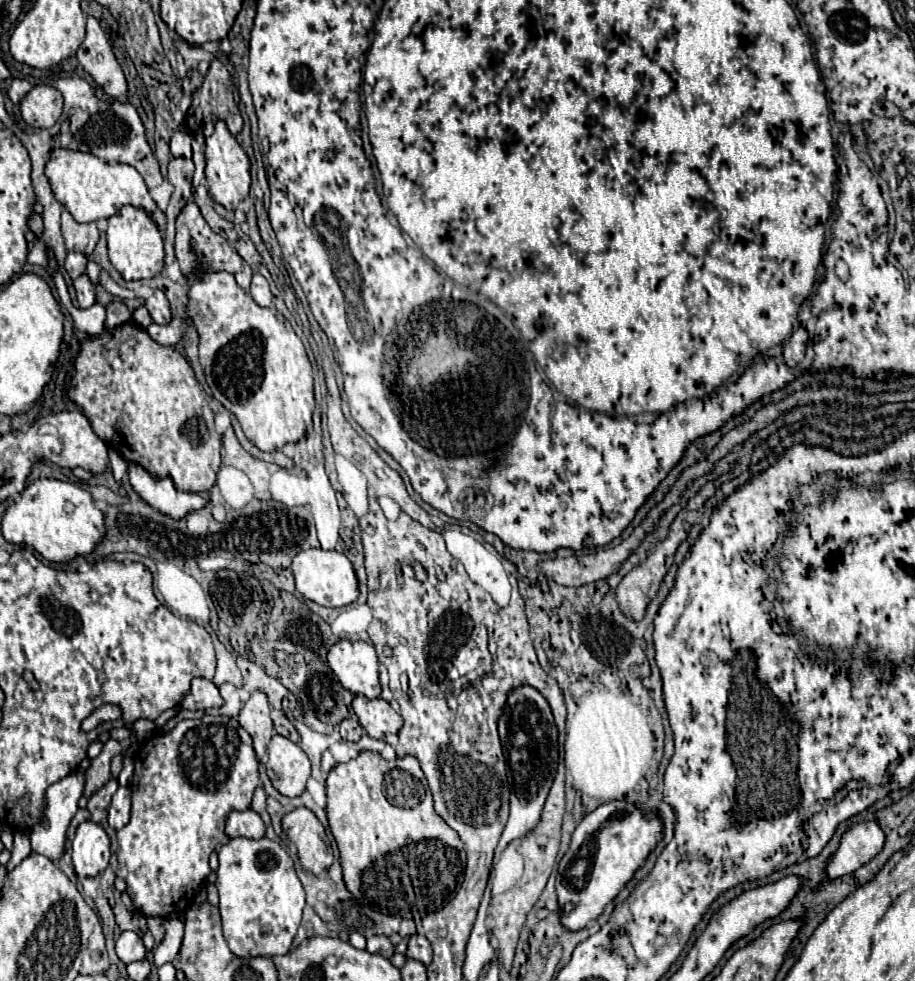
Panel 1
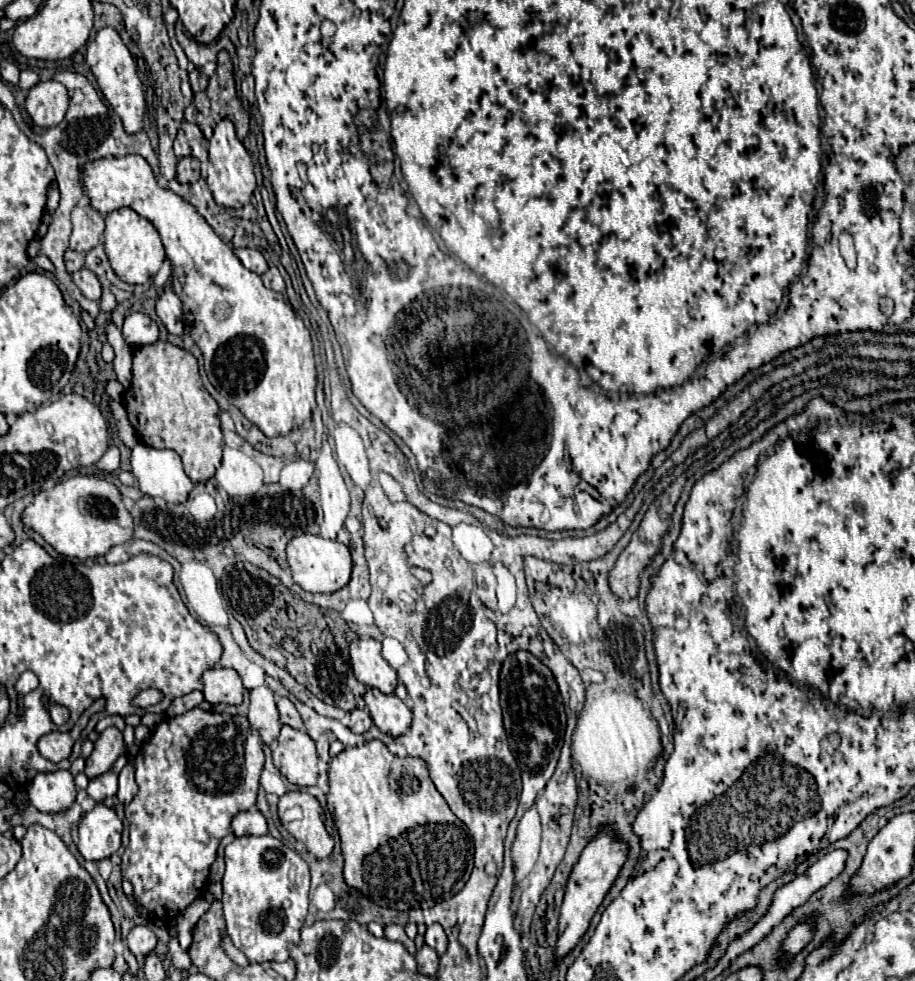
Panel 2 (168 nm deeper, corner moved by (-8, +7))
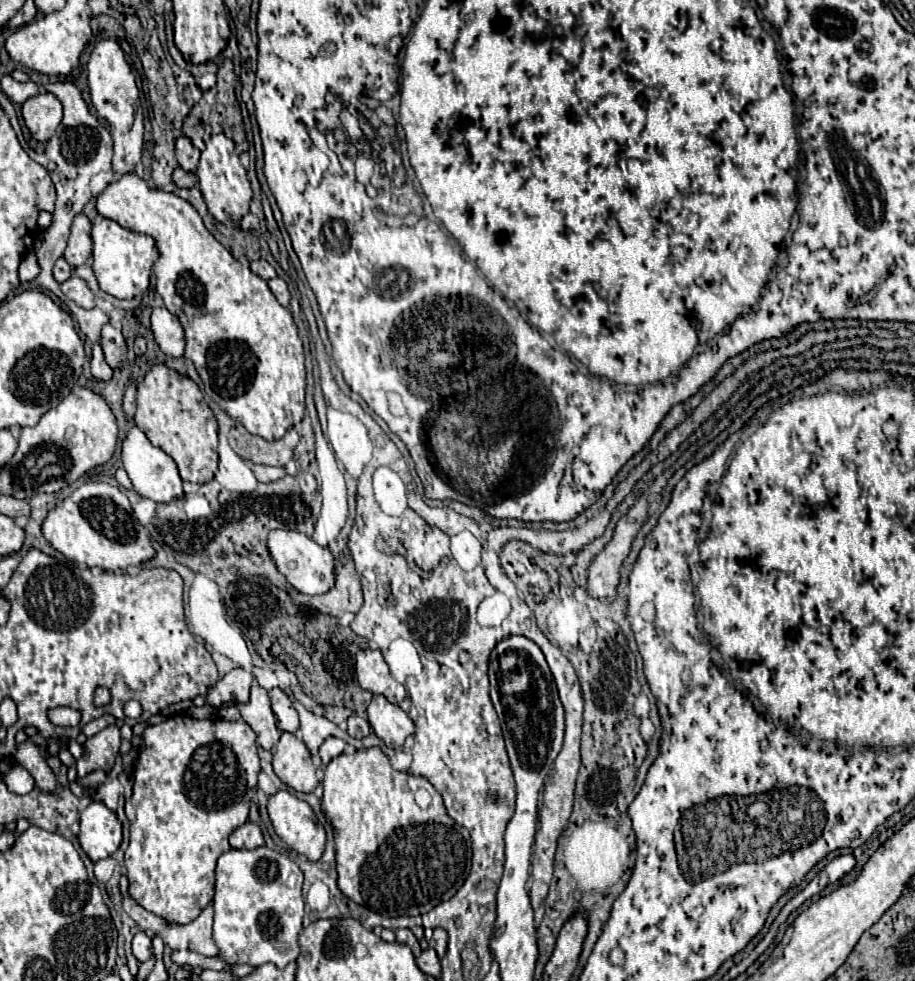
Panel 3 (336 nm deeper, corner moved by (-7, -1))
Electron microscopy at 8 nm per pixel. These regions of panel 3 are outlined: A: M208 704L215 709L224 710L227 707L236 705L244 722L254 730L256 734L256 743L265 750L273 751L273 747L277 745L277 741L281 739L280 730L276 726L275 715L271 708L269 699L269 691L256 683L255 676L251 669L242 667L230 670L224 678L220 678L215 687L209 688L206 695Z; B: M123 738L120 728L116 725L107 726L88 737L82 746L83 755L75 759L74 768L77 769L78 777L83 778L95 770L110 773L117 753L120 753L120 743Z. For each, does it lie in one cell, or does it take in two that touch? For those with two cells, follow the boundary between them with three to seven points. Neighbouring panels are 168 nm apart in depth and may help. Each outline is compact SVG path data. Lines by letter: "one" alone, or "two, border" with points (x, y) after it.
A: two, border (255, 682), (249, 688), (249, 696), (246, 702), (227, 700), (219, 708)
B: one

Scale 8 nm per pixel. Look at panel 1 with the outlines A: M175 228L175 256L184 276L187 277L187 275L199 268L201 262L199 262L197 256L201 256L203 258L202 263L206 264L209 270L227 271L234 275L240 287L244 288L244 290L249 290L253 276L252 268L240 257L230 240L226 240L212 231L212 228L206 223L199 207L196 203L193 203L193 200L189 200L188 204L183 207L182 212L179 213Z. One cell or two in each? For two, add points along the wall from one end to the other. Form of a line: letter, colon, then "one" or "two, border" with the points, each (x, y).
A: one

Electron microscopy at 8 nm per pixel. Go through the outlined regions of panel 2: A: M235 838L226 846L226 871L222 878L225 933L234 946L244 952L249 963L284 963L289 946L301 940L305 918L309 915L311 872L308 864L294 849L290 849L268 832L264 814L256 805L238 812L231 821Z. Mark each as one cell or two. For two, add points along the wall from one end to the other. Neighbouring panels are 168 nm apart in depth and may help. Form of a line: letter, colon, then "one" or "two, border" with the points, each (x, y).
A: two, border (268, 834), (248, 834), (236, 837)

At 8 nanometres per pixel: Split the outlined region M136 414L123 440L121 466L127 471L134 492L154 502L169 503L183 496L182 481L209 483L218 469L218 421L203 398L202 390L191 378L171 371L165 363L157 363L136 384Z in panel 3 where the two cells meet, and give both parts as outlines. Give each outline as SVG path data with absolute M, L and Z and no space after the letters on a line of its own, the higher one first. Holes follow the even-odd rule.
M157 363L149 368L148 373L136 384L136 414L134 415L134 425L145 433L149 442L161 448L163 452L175 460L180 478L182 481L194 484L209 483L214 479L216 469L218 469L218 421L215 419L211 408L203 398L202 390L191 378L179 375L178 372L171 371L165 363Z
M130 425L127 432L122 442L120 460L121 466L125 468L131 483L133 483L134 492L158 503L169 503L176 498L181 498L184 491L175 460L161 448L153 446L145 433L139 430L136 425Z

